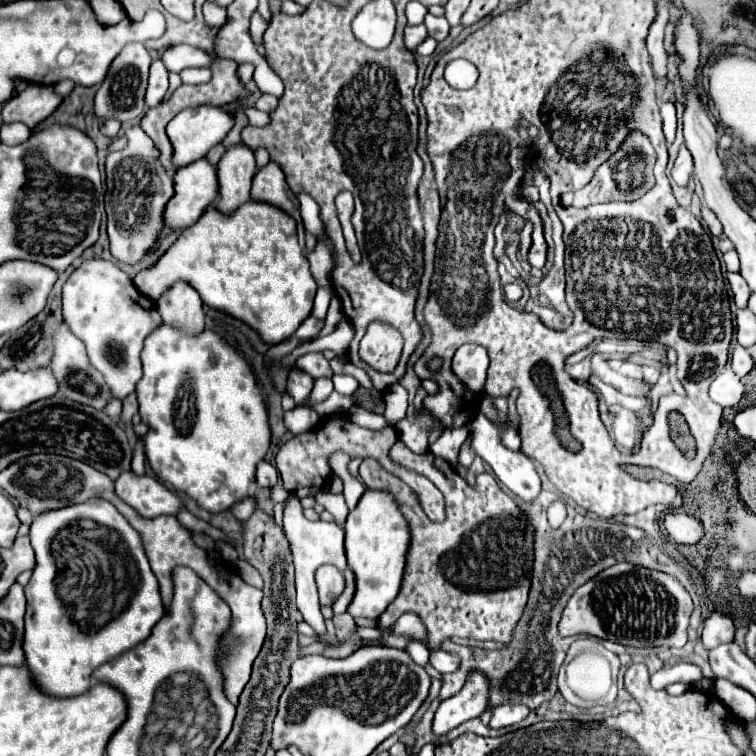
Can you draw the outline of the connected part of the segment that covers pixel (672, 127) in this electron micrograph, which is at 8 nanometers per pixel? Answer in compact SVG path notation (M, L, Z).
M662 100L660 102L660 112L662 112L662 120L664 120L666 142L672 144L674 134L676 134L676 110L674 110L674 104L670 100Z

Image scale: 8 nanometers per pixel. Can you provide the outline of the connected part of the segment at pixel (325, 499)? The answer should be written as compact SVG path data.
M318 492L314 494L316 502L322 504L338 524L344 524L346 522L346 516L348 516L348 508L346 508L346 502L344 502L344 496L342 494L332 494L332 492Z

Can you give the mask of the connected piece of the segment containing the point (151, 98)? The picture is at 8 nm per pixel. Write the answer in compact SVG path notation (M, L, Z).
M154 60L150 66L150 80L146 88L146 106L158 106L164 100L164 94L168 90L168 70L162 64L162 60Z

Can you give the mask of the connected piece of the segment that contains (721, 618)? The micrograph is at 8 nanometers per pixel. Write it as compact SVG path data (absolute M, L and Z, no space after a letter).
M712 612L712 616L706 620L704 630L702 630L702 644L706 650L710 650L722 642L732 642L734 632L736 628L728 616L720 612Z

